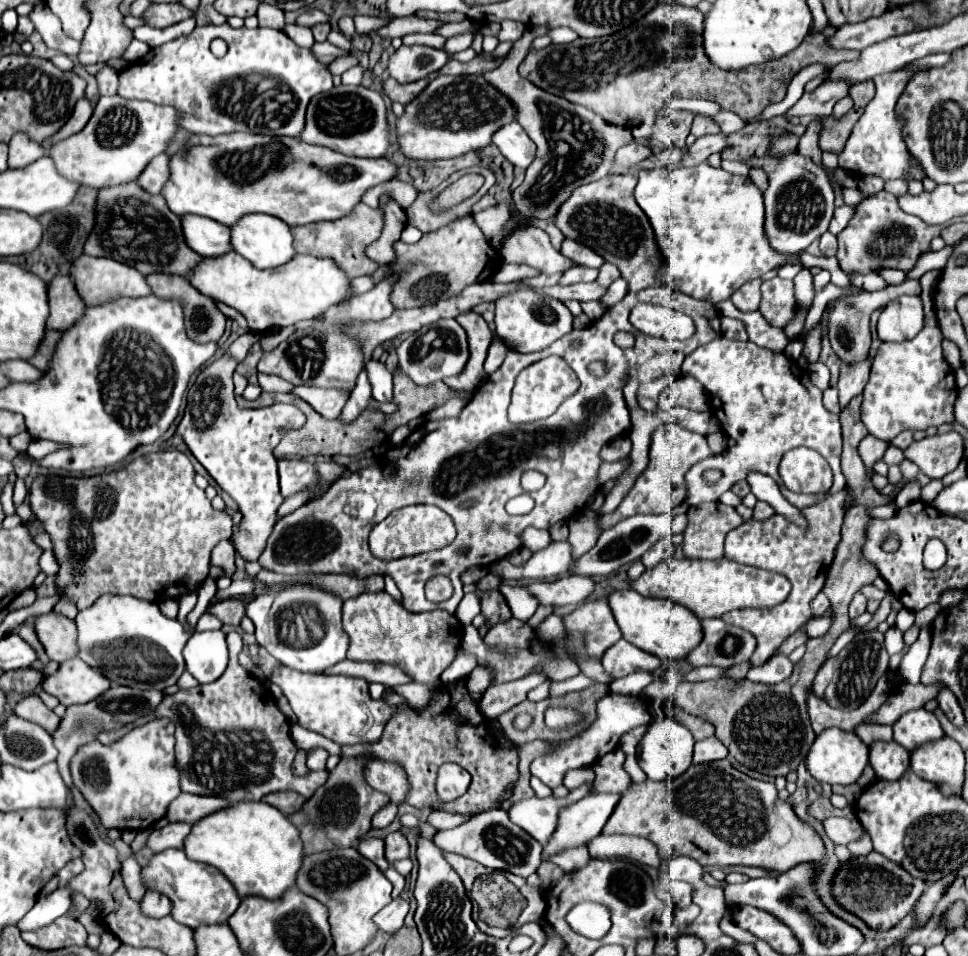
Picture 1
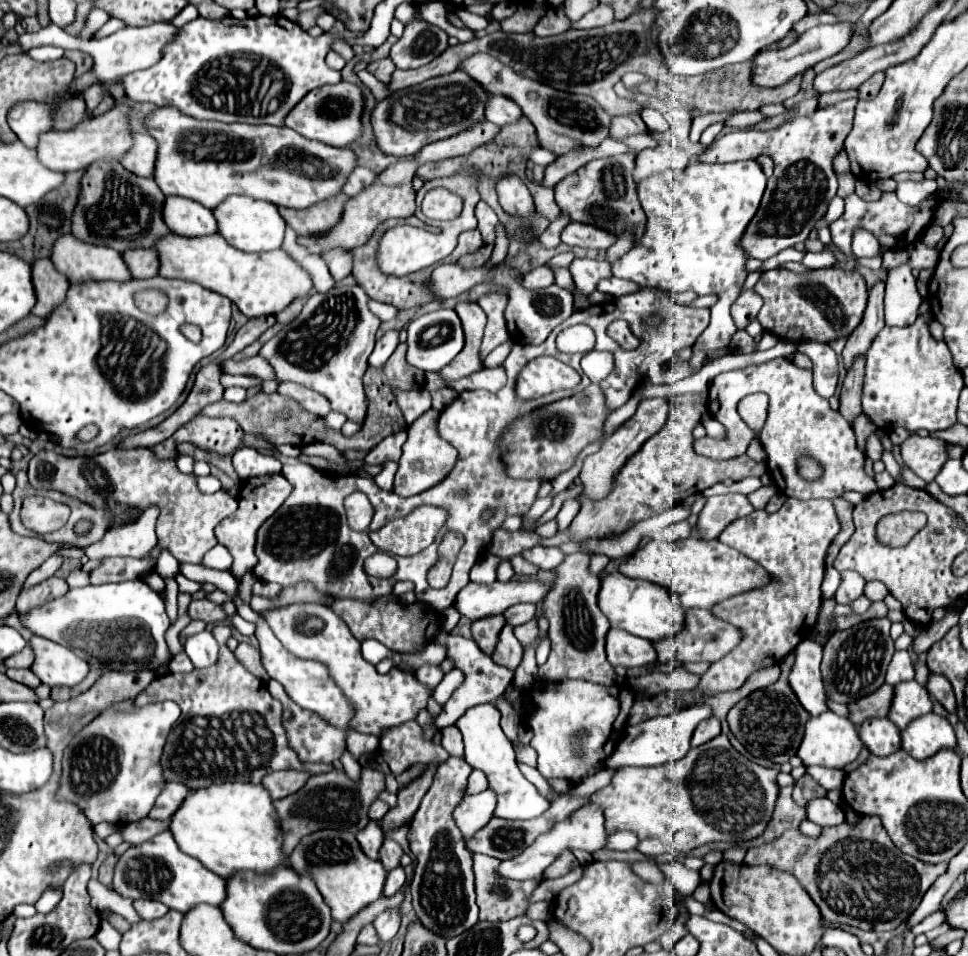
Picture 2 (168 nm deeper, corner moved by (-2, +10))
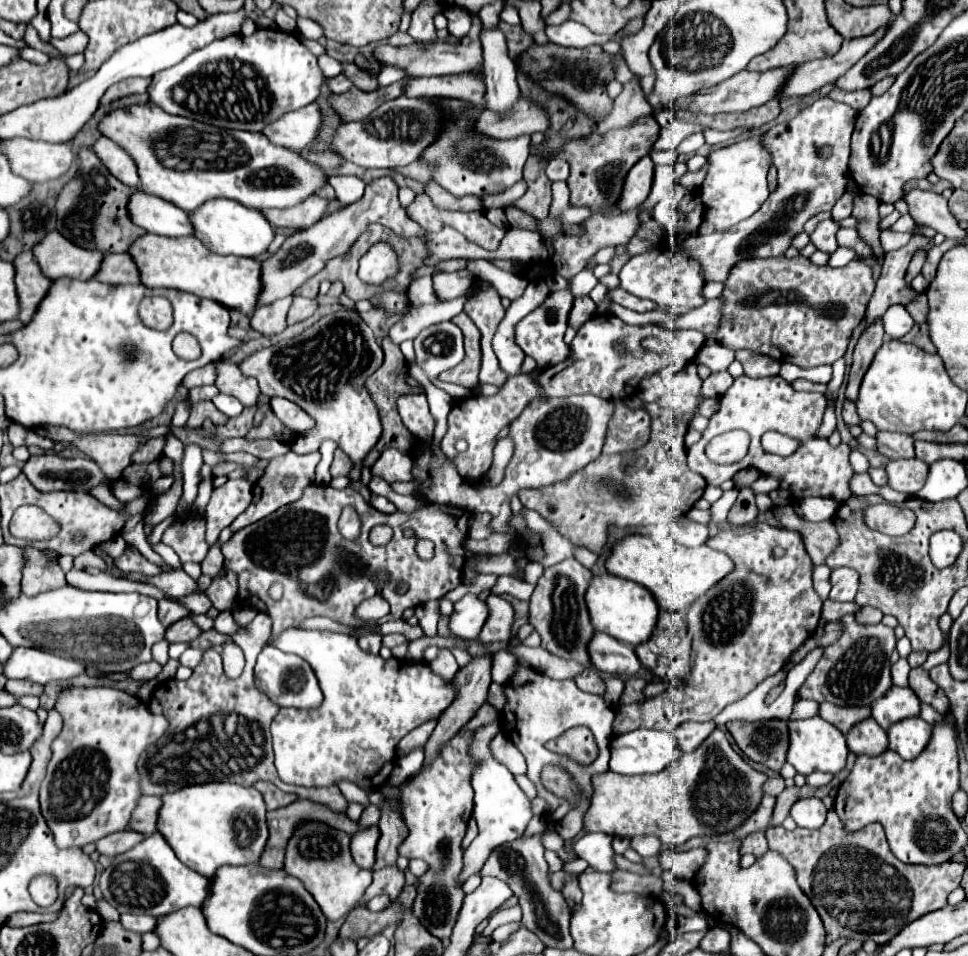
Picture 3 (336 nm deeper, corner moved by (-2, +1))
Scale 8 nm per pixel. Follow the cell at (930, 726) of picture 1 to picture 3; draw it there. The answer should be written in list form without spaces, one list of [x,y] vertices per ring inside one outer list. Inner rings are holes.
[[[892,685],[890,691],[882,699],[876,699],[870,705],[870,709],[876,723],[882,729],[888,729],[898,719],[916,717],[920,713],[920,699],[914,695],[912,689]]]

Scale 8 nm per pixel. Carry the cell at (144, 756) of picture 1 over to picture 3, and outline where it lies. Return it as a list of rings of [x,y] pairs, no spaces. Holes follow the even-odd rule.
[[[70,687],[58,693],[54,709],[62,715],[64,727],[54,739],[52,757],[46,769],[46,777],[40,787],[40,813],[46,819],[54,843],[58,847],[84,847],[110,833],[124,831],[130,815],[136,807],[140,793],[140,775],[136,771],[138,757],[168,729],[168,721],[162,715],[154,715],[146,705],[120,689],[112,687]]]

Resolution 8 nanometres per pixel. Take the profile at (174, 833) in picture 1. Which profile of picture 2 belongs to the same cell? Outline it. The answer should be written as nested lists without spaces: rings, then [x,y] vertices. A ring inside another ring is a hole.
[[[142,818],[138,822],[124,824],[122,826],[122,836],[130,844],[142,844],[142,842],[148,842],[150,838],[154,838],[156,834],[160,834],[162,830],[168,830],[168,828],[170,828],[170,820],[158,822],[154,818]]]

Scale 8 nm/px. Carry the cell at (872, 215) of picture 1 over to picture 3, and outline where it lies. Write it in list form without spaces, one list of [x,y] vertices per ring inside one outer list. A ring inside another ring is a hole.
[[[828,219],[828,221],[820,221],[816,225],[816,229],[810,233],[810,241],[814,243],[814,247],[818,251],[824,251],[824,253],[834,253],[838,249],[838,243],[836,243],[836,231],[840,227],[836,225],[836,221]]]

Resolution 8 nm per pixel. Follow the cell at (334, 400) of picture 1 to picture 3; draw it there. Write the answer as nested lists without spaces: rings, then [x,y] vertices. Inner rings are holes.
[[[274,397],[270,405],[274,409],[274,415],[282,421],[282,425],[290,427],[290,431],[294,431],[296,435],[314,427],[314,419],[306,415],[306,411],[302,411],[296,403],[290,403],[288,399],[282,397]]]

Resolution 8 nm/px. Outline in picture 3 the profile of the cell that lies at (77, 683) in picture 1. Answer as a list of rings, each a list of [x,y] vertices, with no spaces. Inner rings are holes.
[[[14,647],[10,659],[4,663],[4,675],[8,679],[28,679],[40,685],[54,679],[70,679],[80,673],[84,673],[82,663],[28,647]]]

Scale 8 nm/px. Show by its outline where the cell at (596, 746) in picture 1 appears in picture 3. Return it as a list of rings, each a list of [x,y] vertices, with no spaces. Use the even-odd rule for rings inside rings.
[[[520,663],[514,667],[514,675],[510,677],[510,681],[504,685],[504,695],[506,695],[506,705],[500,713],[500,723],[502,729],[506,731],[506,737],[514,743],[514,747],[526,757],[526,777],[534,783],[538,797],[546,801],[548,809],[544,813],[546,823],[558,823],[570,809],[570,805],[558,797],[554,797],[550,791],[546,791],[540,783],[540,771],[544,765],[548,763],[560,763],[562,757],[554,755],[552,751],[544,749],[544,743],[562,735],[564,731],[568,731],[570,727],[578,727],[584,725],[592,731],[600,755],[594,763],[590,765],[580,765],[576,763],[576,783],[580,785],[580,789],[586,795],[592,795],[592,787],[590,787],[590,777],[594,773],[604,773],[608,771],[608,759],[610,759],[610,751],[608,751],[608,739],[612,741],[612,721],[614,721],[614,711],[610,707],[606,707],[604,699],[600,695],[590,695],[584,693],[576,687],[574,681],[566,679],[566,681],[556,681],[550,679],[530,667],[522,667]]]

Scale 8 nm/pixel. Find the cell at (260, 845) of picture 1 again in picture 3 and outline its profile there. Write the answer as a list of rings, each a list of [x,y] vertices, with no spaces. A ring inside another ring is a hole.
[[[202,783],[166,793],[160,799],[162,811],[158,811],[158,833],[162,833],[178,859],[192,871],[210,879],[222,865],[250,865],[260,859],[268,839],[268,827],[264,817],[266,805],[254,787],[242,787],[234,783]]]

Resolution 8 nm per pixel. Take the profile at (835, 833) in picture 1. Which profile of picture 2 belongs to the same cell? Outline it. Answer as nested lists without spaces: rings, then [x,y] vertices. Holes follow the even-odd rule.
[[[816,798],[812,800],[808,806],[806,806],[806,814],[808,814],[808,820],[820,824],[820,826],[838,826],[846,820],[846,814],[844,810],[834,804],[832,800],[828,798]]]

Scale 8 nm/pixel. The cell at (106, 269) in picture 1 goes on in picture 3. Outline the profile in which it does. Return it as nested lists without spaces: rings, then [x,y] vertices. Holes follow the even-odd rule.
[[[50,231],[50,235],[46,235],[46,239],[42,239],[42,243],[32,249],[32,253],[42,273],[52,281],[60,277],[82,281],[92,279],[102,263],[100,251],[86,251],[82,247],[76,247],[58,231]]]

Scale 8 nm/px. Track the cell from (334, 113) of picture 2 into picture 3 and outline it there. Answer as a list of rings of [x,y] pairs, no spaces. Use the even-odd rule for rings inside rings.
[[[310,103],[304,109],[282,115],[282,119],[270,123],[262,135],[266,135],[266,139],[270,139],[274,145],[282,145],[290,151],[300,151],[312,143],[320,125],[320,111],[314,103]]]

